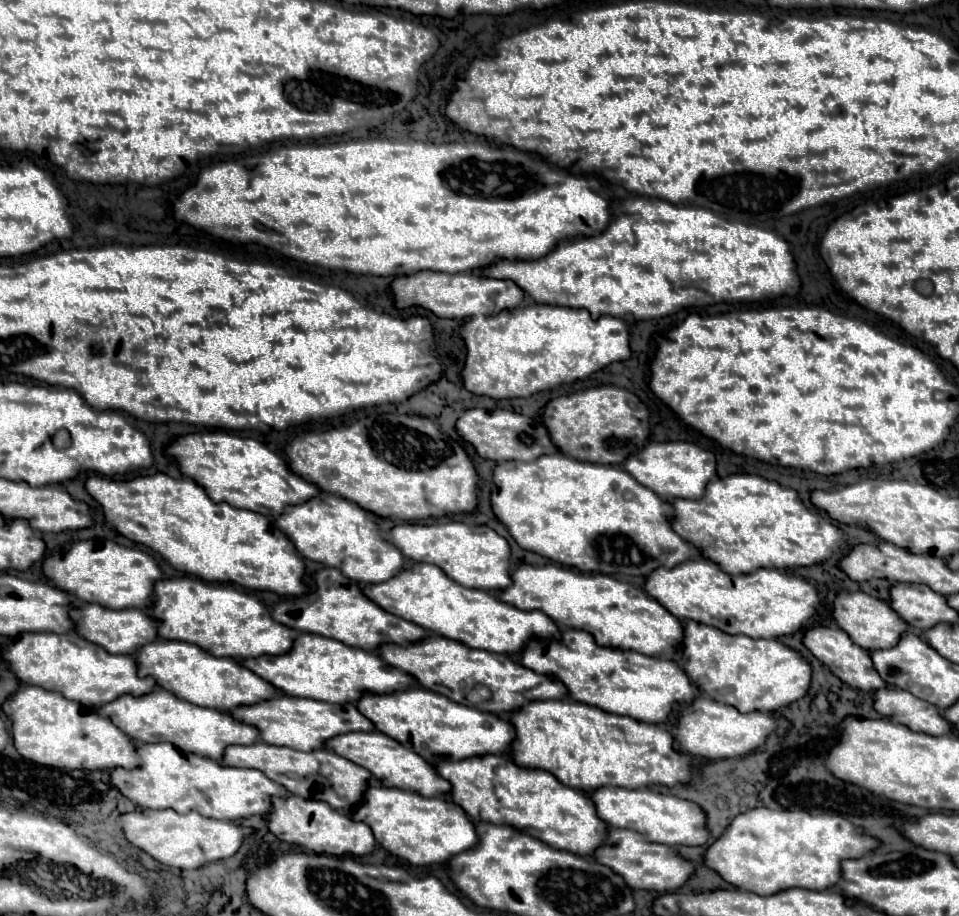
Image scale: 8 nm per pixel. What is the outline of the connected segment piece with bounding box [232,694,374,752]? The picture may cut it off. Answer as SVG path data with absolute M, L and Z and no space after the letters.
M278 694L272 700L258 702L254 706L240 706L232 712L240 722L252 724L260 730L260 738L274 746L288 746L294 750L310 752L326 746L326 740L348 732L372 732L374 724L358 712L356 704L330 704L310 698L294 698Z

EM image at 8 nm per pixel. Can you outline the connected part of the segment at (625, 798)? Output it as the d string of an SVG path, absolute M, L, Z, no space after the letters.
M598 788L592 794L598 816L612 828L628 828L640 832L650 842L660 842L668 846L702 846L706 844L710 832L706 828L706 810L696 802L676 798L672 794L654 792L648 788L628 790L628 788Z

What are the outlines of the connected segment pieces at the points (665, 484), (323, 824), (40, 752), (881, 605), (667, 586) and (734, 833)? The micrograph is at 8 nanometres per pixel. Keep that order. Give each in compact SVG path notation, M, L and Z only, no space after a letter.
M650 442L644 450L630 456L624 468L646 488L658 496L670 498L702 498L706 484L716 474L716 456L692 442Z
M290 794L288 798L272 798L272 812L268 816L268 828L276 838L288 844L308 848L316 854L368 856L376 848L376 840L368 824L352 820L352 816L348 816L346 812L332 810L326 802L304 800L294 794Z
M26 686L6 700L2 708L12 720L14 746L26 760L68 770L112 770L118 766L140 766L136 742L128 734L124 734L98 710L94 712L58 692L50 692L40 686Z
M842 592L838 594L836 602L834 602L834 620L838 622L838 626L848 632L848 636L860 644L866 650L884 650L884 648L892 648L898 644L900 636L904 632L910 630L910 624L906 620L902 620L888 602L878 600L874 596L868 596L864 592Z
M706 558L682 562L672 570L654 570L646 580L646 592L680 620L696 620L728 634L746 634L750 638L780 638L792 634L816 614L816 606L820 604L816 586L802 576L774 568L732 576Z
M754 808L746 814L734 818L720 840L716 840L704 854L706 866L716 870L726 882L738 886L740 890L754 892L760 896L770 896L788 888L806 888L824 892L836 886L842 878L840 862L846 858L862 858L866 852L882 846L882 840L864 832L864 828L854 826L842 814L812 814L810 810L770 810Z

